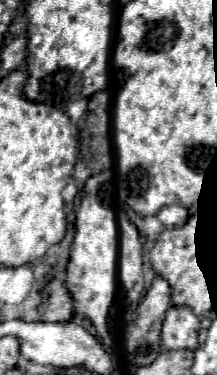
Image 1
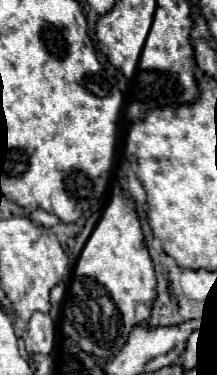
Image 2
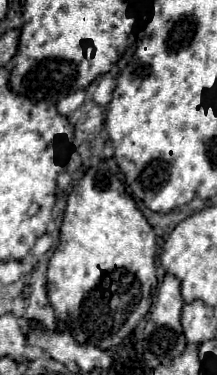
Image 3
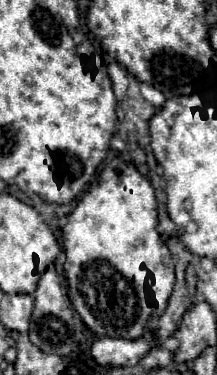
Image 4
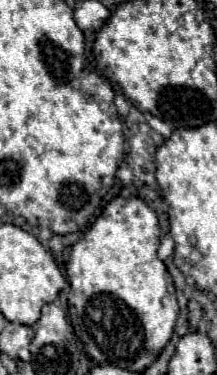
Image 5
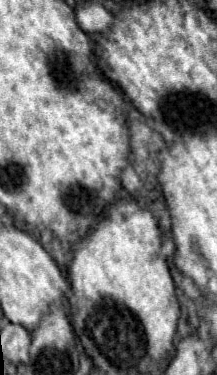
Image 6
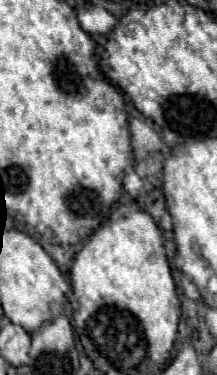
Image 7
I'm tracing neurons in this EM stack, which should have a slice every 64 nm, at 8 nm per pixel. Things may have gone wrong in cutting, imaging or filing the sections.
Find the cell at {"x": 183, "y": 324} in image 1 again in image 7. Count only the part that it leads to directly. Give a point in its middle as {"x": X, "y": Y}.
{"x": 14, "y": 342}

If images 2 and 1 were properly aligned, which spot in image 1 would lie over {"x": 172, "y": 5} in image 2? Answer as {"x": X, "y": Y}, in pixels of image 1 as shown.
{"x": 42, "y": 9}

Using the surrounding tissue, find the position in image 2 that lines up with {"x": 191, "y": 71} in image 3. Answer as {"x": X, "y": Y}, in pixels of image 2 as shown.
{"x": 50, "y": 85}

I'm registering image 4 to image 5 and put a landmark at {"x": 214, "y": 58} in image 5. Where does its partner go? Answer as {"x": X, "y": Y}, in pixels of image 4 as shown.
{"x": 212, "y": 31}

